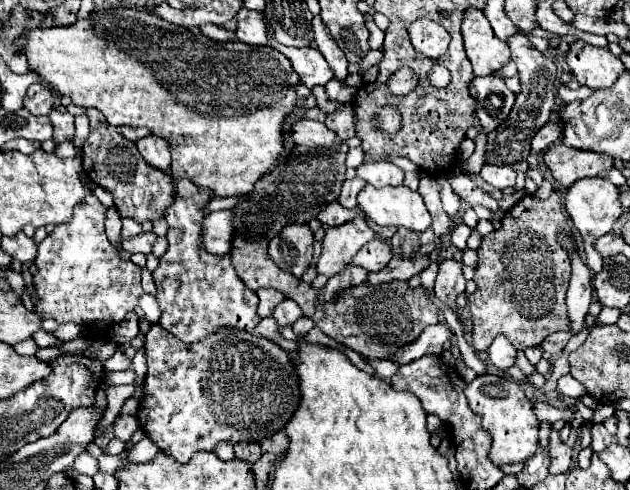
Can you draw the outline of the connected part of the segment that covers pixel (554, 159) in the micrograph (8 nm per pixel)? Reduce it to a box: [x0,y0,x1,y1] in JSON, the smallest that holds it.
[544,143,612,189]

